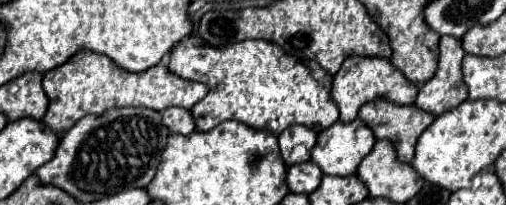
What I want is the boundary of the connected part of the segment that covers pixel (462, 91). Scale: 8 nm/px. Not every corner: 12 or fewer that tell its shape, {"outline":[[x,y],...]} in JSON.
{"outline":[[440,39],[438,71],[416,105],[442,115],[468,99],[462,39]]}

